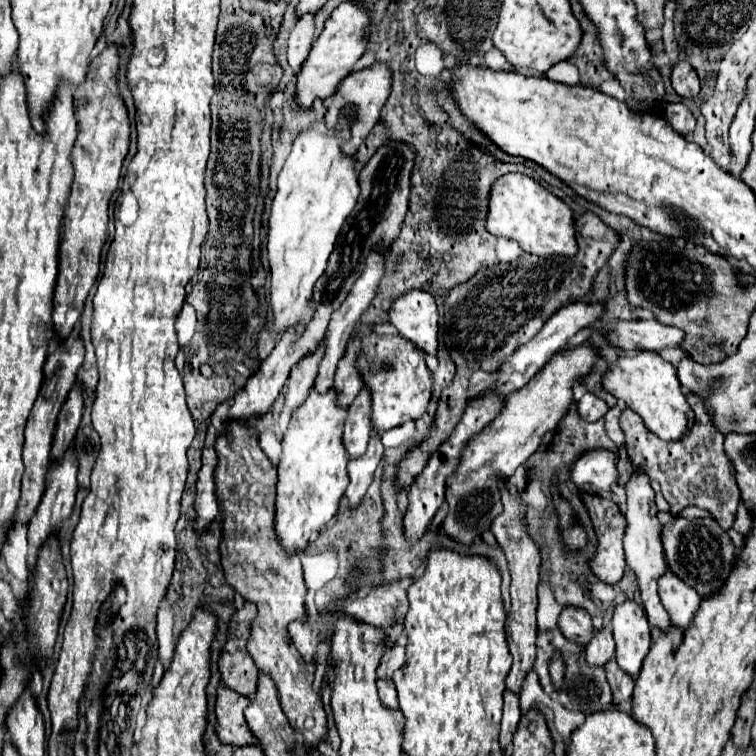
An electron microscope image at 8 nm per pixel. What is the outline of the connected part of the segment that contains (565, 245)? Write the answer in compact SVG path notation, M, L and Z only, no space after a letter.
M519 172L505 174L493 184L489 196L487 230L495 236L517 240L523 252L537 256L575 256L577 250L573 210L553 192L547 192L537 180Z

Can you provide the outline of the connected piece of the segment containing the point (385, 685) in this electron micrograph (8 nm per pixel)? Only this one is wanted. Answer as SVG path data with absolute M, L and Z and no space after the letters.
M381 678L381 680L377 680L377 688L379 688L379 698L381 698L383 706L397 708L397 690L395 690L395 684Z

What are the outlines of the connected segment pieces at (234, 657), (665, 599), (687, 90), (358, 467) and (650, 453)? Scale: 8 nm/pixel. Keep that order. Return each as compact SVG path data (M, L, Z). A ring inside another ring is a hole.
M247 602L245 608L235 612L229 624L227 644L219 660L219 670L225 686L245 696L255 694L259 678L257 666L247 650L247 642L251 638L251 622L255 620L255 614L257 606L253 602Z
M667 566L667 574L659 578L659 596L671 622L685 630L699 608L699 594L695 594L695 590L691 590L681 578L675 578L671 566Z
M681 60L673 66L673 72L671 72L671 82L673 82L673 88L679 96L697 96L699 94L699 78L697 78L697 72L693 70L693 66L687 62L687 60Z
M375 432L373 438L369 440L369 448L363 456L359 458L351 458L347 464L347 472L349 472L349 488L345 492L347 504L349 506L357 506L359 500L365 496L371 480L373 480L373 472L377 468L377 464L381 462L383 456L383 444L381 444L381 434Z
M689 394L689 402L693 404L693 412L697 412L697 420L693 424L693 430L679 442L663 442L655 438L655 434L651 434L643 426L639 414L625 408L619 416L619 426L625 434L625 446L633 464L641 466L651 476L651 480L657 480L661 484L661 492L671 504L671 514L677 516L685 506L699 506L709 510L723 530L729 530L739 504L739 488L735 486L735 480L731 476L729 458L723 452L725 436L713 428L711 416L705 410L701 398Z

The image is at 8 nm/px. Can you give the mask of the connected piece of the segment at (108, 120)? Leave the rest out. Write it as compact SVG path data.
M107 44L91 60L87 82L75 90L75 118L79 124L79 134L73 148L75 178L65 210L61 264L53 300L53 322L59 338L67 338L79 322L85 298L99 274L101 248L107 240L109 200L117 190L121 166L131 144L129 112L123 98L119 96L119 58L121 46Z

